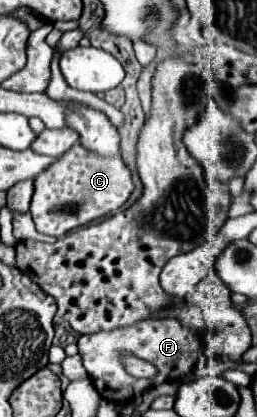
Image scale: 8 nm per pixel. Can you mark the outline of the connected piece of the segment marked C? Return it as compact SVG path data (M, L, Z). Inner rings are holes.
M81 144L57 158L49 170L43 170L35 178L35 192L31 200L31 214L41 234L61 238L73 228L89 224L107 214L115 214L129 200L135 184L131 172L119 156L101 156L85 150Z

